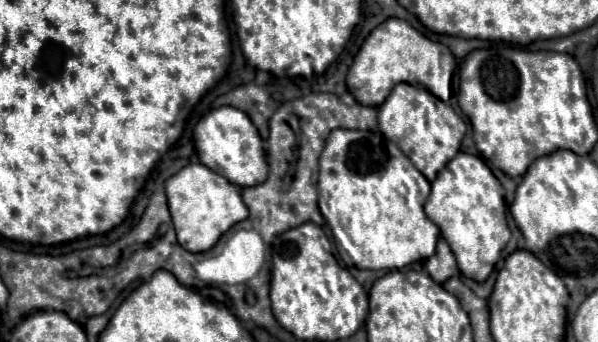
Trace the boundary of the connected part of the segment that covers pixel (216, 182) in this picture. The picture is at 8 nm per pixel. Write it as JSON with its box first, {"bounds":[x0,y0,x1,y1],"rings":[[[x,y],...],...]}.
{"bounds":[165,163,249,253],"rings":[[[201,163],[187,165],[171,179],[167,179],[165,191],[169,199],[169,211],[177,233],[177,241],[183,249],[191,253],[209,251],[231,225],[243,221],[249,215],[239,189]]]}

